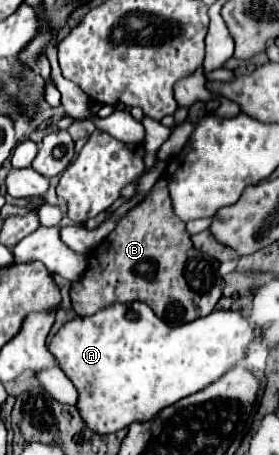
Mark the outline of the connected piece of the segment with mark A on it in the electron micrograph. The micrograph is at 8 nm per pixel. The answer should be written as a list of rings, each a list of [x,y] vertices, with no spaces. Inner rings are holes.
[[[136,301],[132,307],[112,305],[92,317],[76,317],[54,335],[48,349],[80,393],[78,407],[84,423],[88,423],[92,431],[106,435],[116,433],[134,421],[148,421],[164,407],[212,385],[236,367],[236,363],[246,357],[248,347],[260,337],[262,329],[254,327],[242,311],[214,311],[192,323],[168,327],[146,303]],[[128,311],[134,311],[138,317],[128,319]]]

